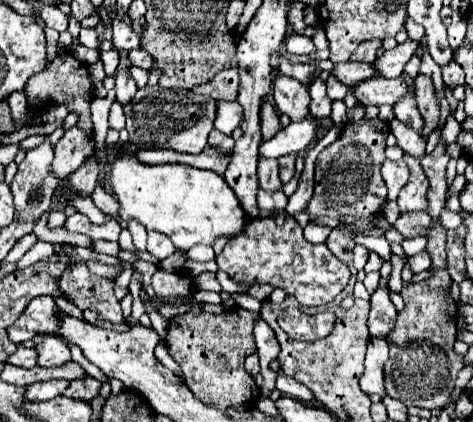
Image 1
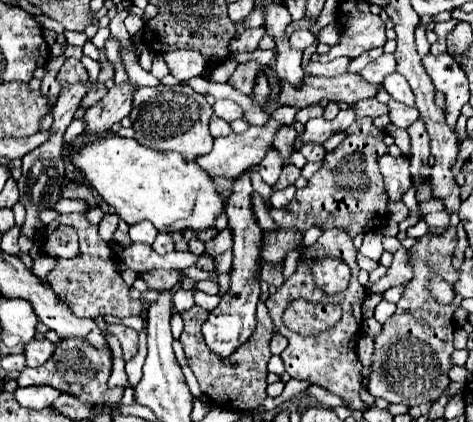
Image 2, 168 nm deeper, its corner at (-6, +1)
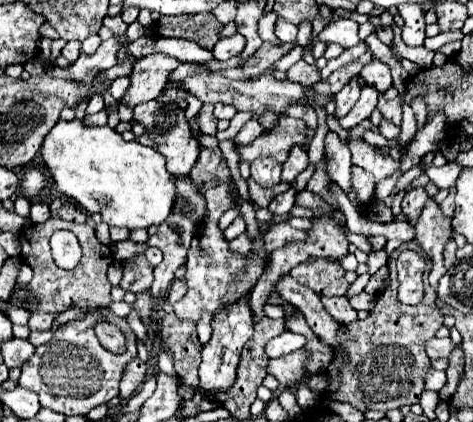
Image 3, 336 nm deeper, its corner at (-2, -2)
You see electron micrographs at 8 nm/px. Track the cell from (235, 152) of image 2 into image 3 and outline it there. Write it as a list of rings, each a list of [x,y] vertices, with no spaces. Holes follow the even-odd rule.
[[[280,115],[276,127],[258,135],[250,145],[236,145],[240,161],[254,161],[258,157],[272,157],[280,163],[286,161],[292,145],[304,145],[306,125],[302,119]]]

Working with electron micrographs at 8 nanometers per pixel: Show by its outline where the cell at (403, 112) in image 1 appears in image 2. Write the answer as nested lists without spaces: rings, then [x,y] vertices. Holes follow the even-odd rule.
[[[392,72],[388,74],[384,80],[384,90],[398,102],[404,102],[408,106],[414,106],[414,96],[412,96],[412,90],[410,90],[410,84],[404,80],[404,76],[400,76],[398,72]]]

